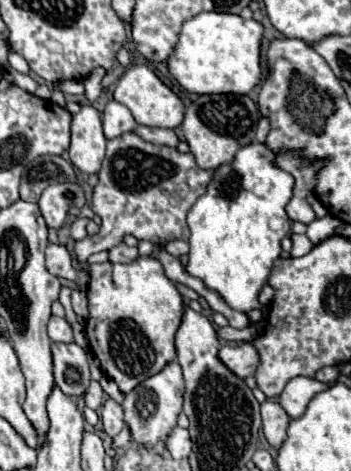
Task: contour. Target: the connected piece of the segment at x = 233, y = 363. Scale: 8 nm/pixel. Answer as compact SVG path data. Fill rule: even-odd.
M252 344L224 346L224 348L220 348L218 358L240 378L252 376L254 370L258 368L258 362L260 362L260 354Z

